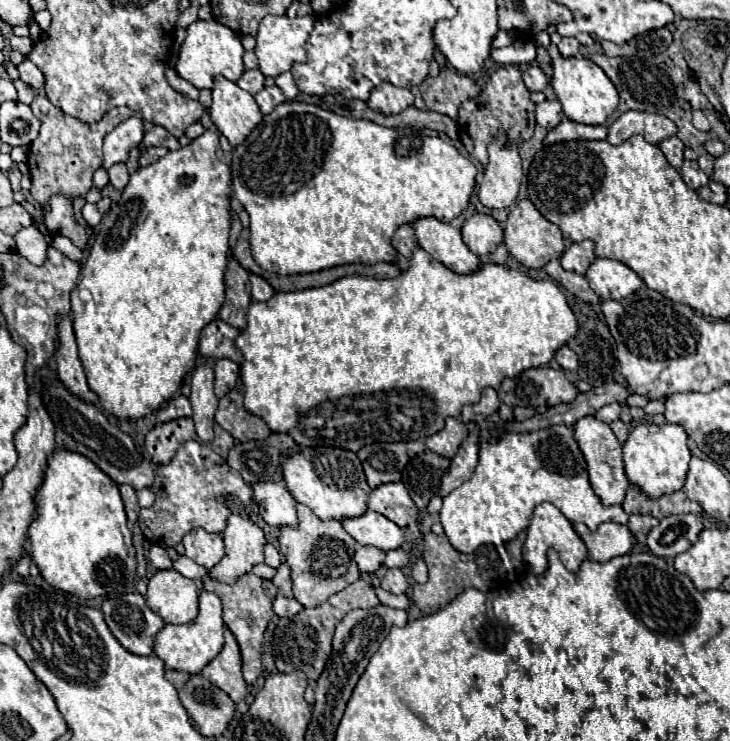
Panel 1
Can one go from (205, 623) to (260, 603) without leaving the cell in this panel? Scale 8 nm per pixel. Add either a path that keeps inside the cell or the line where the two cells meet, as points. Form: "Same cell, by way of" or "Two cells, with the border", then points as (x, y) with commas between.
Two cells, with the border (201, 589), (211, 591), (211, 593), (215, 593), (215, 595), (217, 595), (217, 597), (221, 599), (222, 618), (224, 621), (224, 626)

